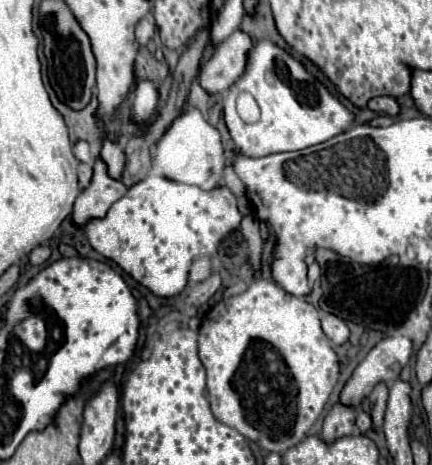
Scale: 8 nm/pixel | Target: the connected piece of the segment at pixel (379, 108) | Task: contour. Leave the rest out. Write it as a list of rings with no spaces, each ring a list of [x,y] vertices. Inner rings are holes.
[[[379,96],[375,100],[369,100],[369,110],[377,112],[377,114],[389,114],[389,116],[399,116],[399,104],[395,98],[391,96]]]

